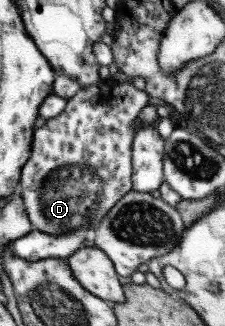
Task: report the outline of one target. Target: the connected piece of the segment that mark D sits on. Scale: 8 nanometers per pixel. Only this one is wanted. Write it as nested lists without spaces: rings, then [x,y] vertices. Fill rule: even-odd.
[[[109,80],[108,83],[100,82],[96,87],[86,86],[85,88],[79,89],[69,100],[66,100],[65,108],[63,108],[57,116],[47,119],[41,127],[33,129],[30,142],[31,150],[28,159],[21,167],[20,182],[17,189],[17,192],[20,194],[21,198],[23,198],[23,208],[25,208],[26,215],[33,226],[33,230],[38,230],[45,234],[58,235],[66,233],[83,223],[87,223],[91,231],[97,228],[97,224],[99,224],[101,217],[111,209],[111,206],[114,206],[115,202],[119,201],[119,198],[122,198],[126,192],[130,191],[131,141],[134,137],[134,132],[143,127],[143,124],[140,124],[138,128],[133,127],[133,122],[135,122],[135,116],[137,116],[141,108],[147,105],[148,98],[149,96],[144,90],[133,87],[129,80],[122,84],[112,80]]]

